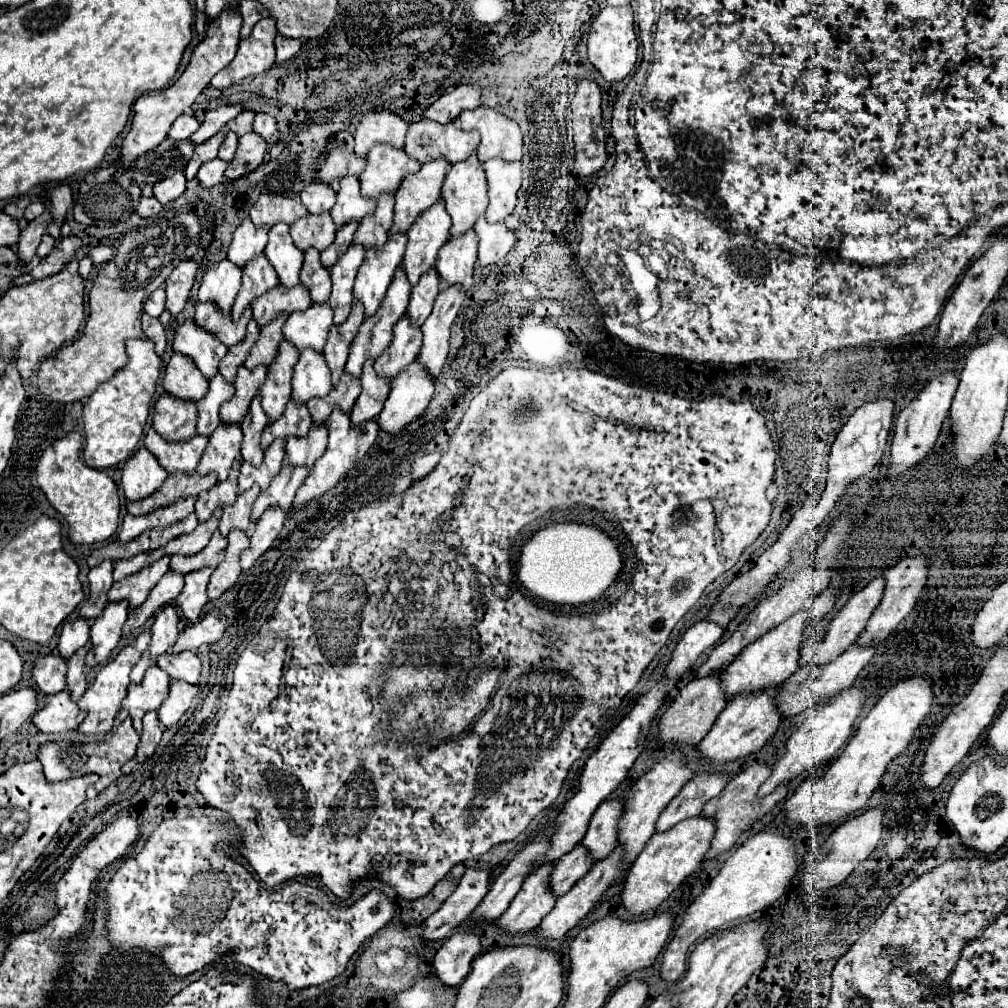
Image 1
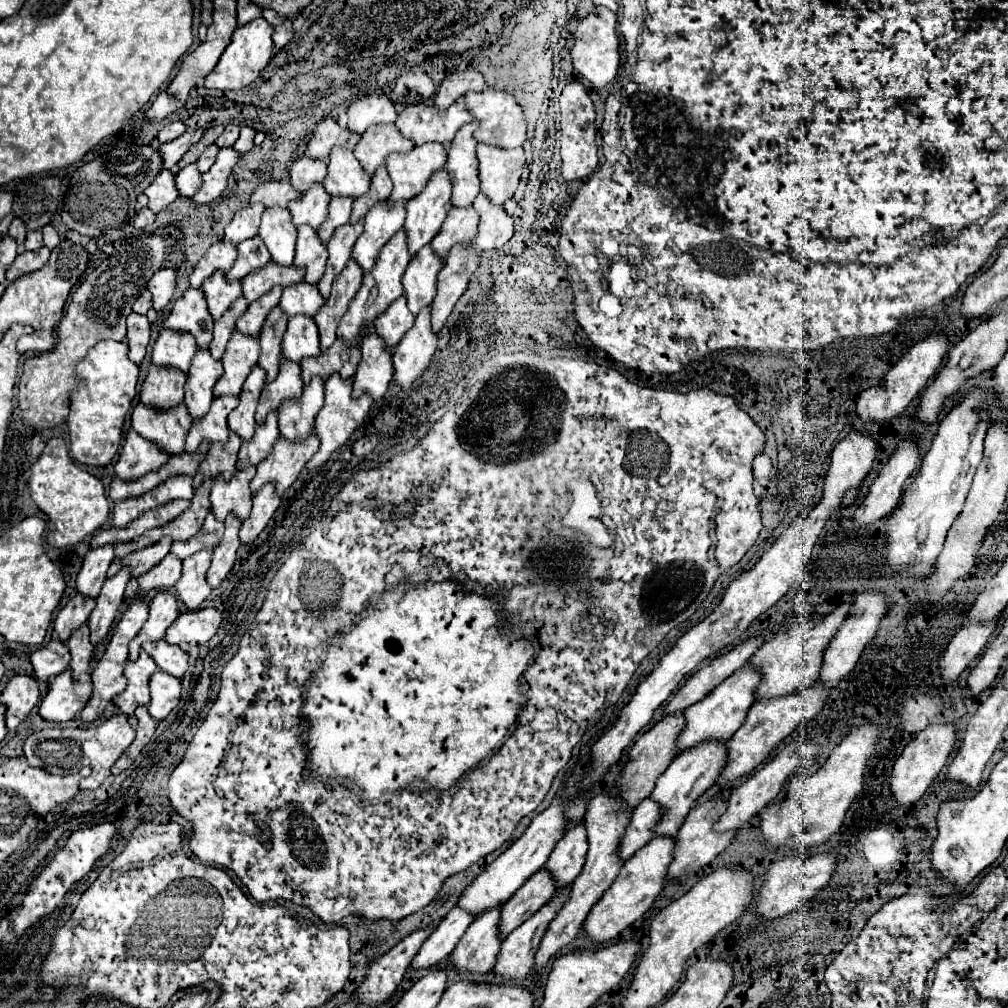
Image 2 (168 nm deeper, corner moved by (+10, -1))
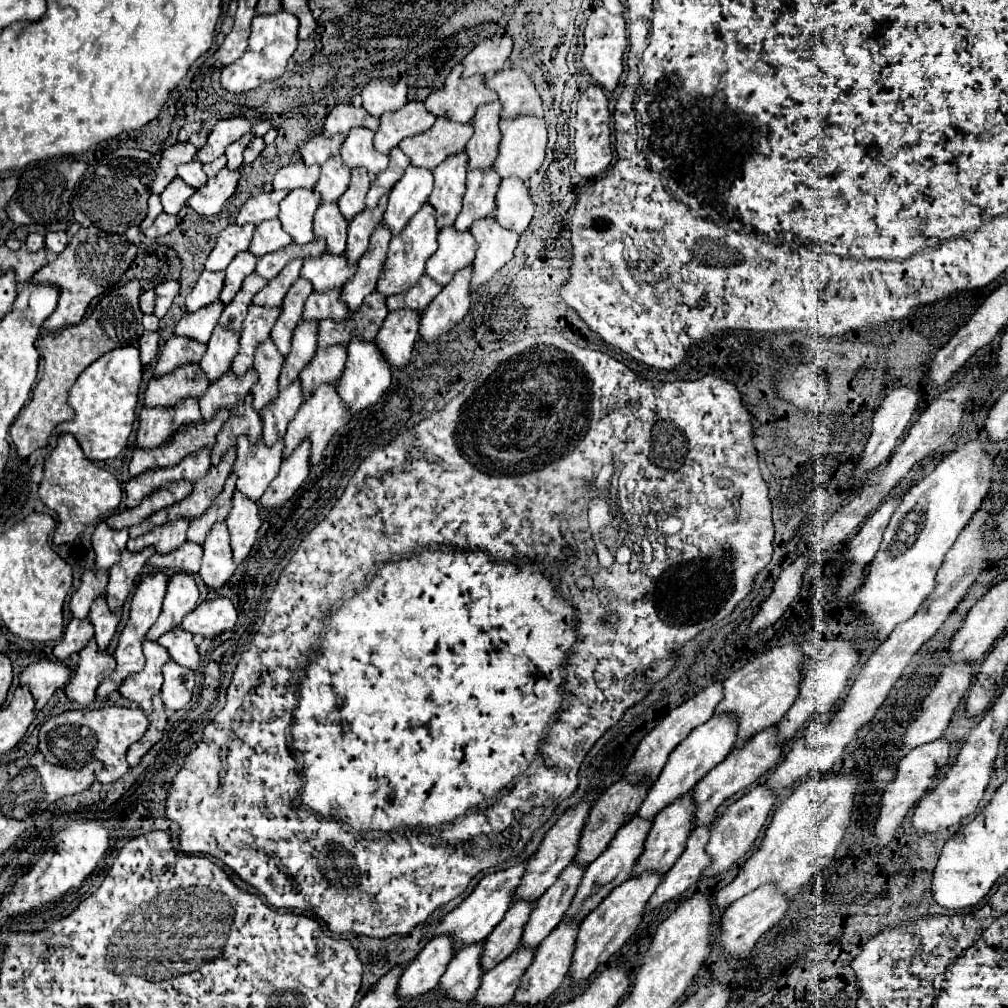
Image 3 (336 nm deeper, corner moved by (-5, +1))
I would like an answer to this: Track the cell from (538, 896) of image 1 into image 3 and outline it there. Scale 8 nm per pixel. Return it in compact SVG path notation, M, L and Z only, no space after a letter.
M485 941L483 943L469 943L467 947L461 947L455 953L455 957L447 965L447 971L439 983L441 991L447 997L465 1003L477 995L477 991L481 987L483 973L485 973L479 963L483 947L485 947Z

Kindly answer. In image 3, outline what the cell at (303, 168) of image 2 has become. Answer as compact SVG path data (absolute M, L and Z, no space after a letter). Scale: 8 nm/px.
M335 135L335 137L313 137L301 147L301 157L303 163L307 165L323 165L331 155L339 155L341 145L345 141L345 135Z

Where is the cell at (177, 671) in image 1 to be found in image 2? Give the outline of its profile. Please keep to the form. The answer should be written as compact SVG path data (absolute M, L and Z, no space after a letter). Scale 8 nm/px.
M160 639L146 643L142 649L148 655L152 655L152 659L160 669L172 673L174 677L182 677L184 671L188 669L188 655L178 645L168 645L164 639Z

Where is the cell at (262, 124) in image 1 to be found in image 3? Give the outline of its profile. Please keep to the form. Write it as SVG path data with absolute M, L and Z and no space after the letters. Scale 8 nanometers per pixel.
M255 137L249 145L247 145L247 149L245 149L245 153L243 153L243 161L245 163L253 163L257 157L259 157L259 153L263 151L263 147L265 147L265 143L263 143L263 137Z

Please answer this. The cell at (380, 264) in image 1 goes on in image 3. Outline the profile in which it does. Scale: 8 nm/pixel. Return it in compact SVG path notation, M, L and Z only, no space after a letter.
M409 165L405 175L391 189L387 211L383 215L383 225L387 225L393 237L399 235L403 227L409 223L409 219L423 207L423 203L427 203L431 191L433 191L431 171Z

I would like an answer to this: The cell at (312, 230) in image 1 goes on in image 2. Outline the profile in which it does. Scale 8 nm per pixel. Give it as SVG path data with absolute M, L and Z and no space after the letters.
M320 183L310 185L306 193L302 193L298 199L292 199L288 203L294 225L306 223L306 225L312 225L314 229L318 229L322 225L324 217L328 217L328 201L330 201L330 195L326 193L324 185L320 185Z

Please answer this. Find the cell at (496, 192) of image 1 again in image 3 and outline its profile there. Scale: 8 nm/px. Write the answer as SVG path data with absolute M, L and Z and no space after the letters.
M517 117L517 119L501 119L501 143L499 155L495 161L495 171L501 177L515 175L521 181L527 181L533 173L539 171L545 159L545 145L547 145L547 127L545 121L539 117Z

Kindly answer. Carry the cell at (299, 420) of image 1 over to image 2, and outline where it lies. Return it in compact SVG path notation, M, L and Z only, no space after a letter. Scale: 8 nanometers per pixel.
M280 361L280 373L272 383L266 383L260 395L258 411L256 411L256 423L264 423L264 417L268 411L282 405L286 397L300 397L302 393L302 377L300 377L300 365L294 361Z

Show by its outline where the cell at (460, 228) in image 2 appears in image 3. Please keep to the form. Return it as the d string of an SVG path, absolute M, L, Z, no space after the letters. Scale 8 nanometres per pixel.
M489 169L487 173L481 171L467 173L467 191L463 195L463 209L453 225L457 231L469 231L471 223L493 215L495 191L499 181L501 179L493 169Z

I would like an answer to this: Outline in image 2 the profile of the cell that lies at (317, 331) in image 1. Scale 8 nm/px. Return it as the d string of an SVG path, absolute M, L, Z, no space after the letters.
M300 281L296 285L290 285L282 293L280 307L292 317L296 313L308 313L316 315L320 305L324 305L324 297L320 295L316 285L308 285L306 281Z

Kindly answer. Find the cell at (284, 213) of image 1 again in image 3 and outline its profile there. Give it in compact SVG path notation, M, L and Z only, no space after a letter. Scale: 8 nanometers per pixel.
M291 163L275 173L273 189L283 189L283 191L313 189L317 179L319 179L319 165L307 167L305 163Z

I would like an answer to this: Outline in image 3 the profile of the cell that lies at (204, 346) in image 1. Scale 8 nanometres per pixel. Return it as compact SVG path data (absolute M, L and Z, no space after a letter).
M203 271L199 281L195 283L193 291L187 297L187 313L195 313L201 307L217 303L219 301L219 293L223 289L223 279L225 279L223 271L217 271L217 273Z

